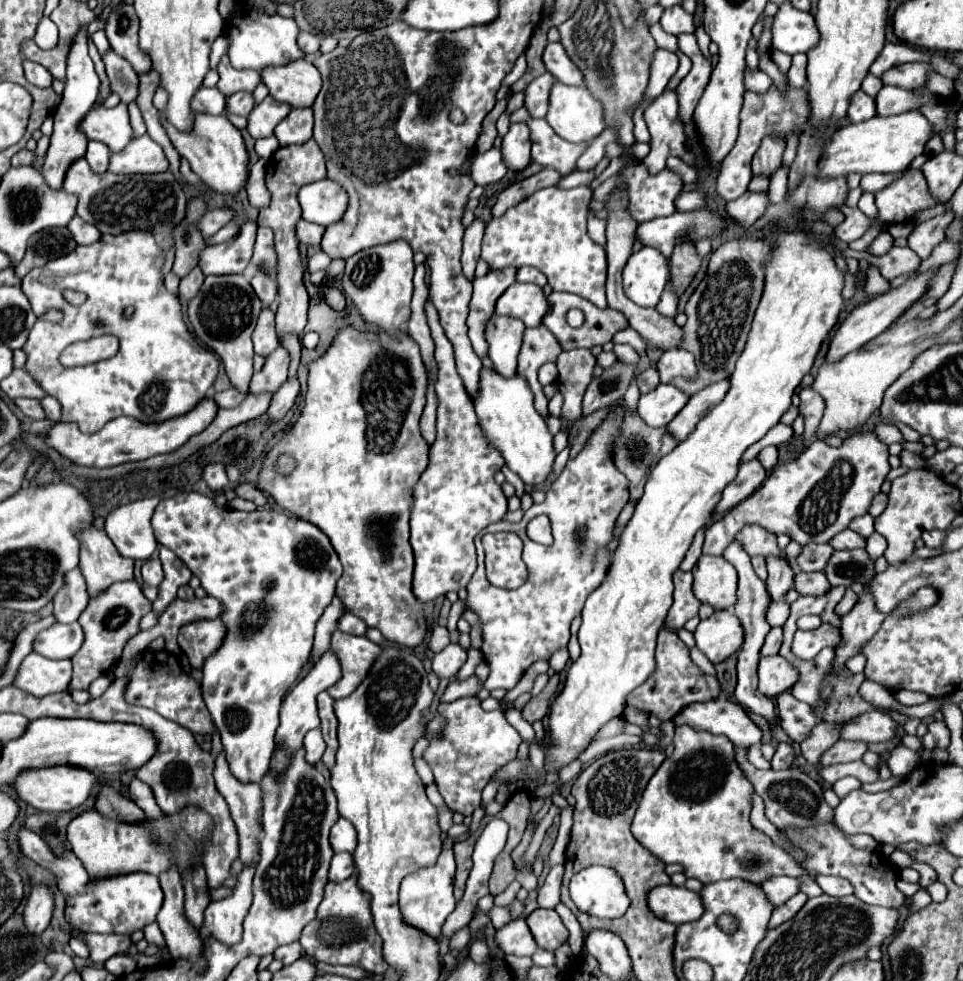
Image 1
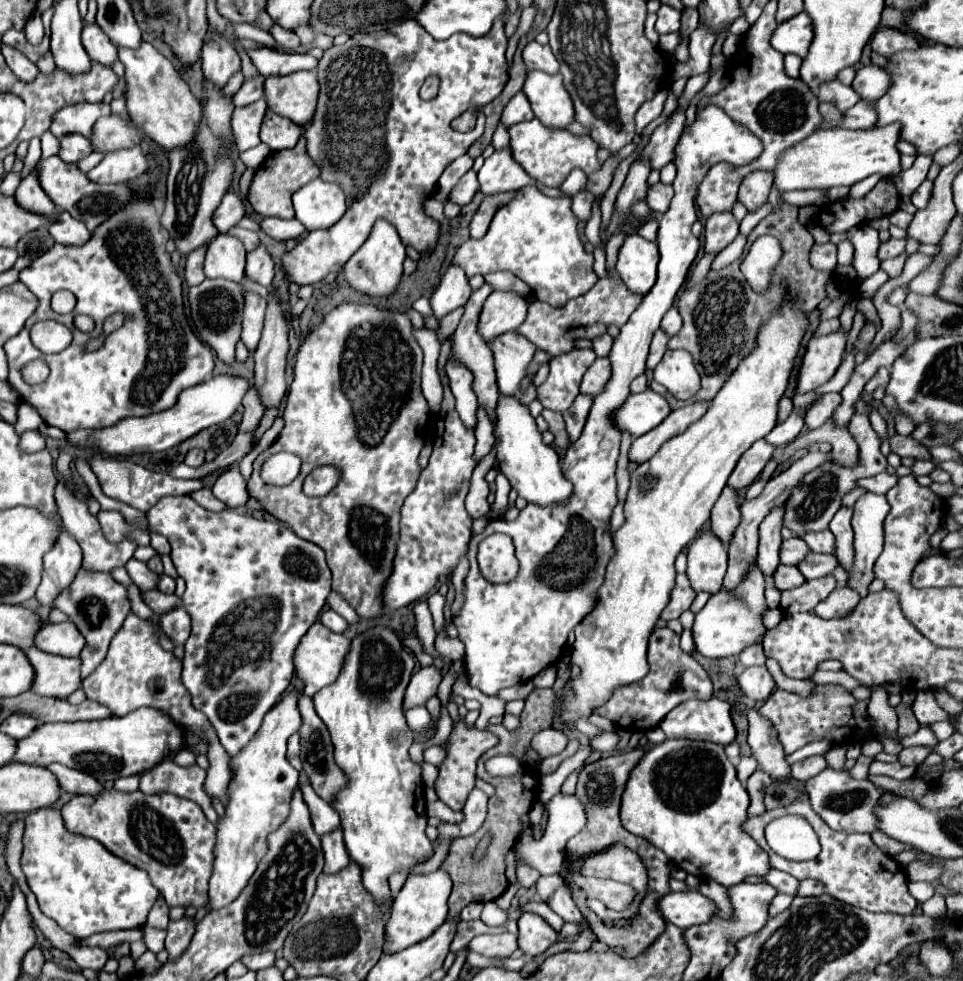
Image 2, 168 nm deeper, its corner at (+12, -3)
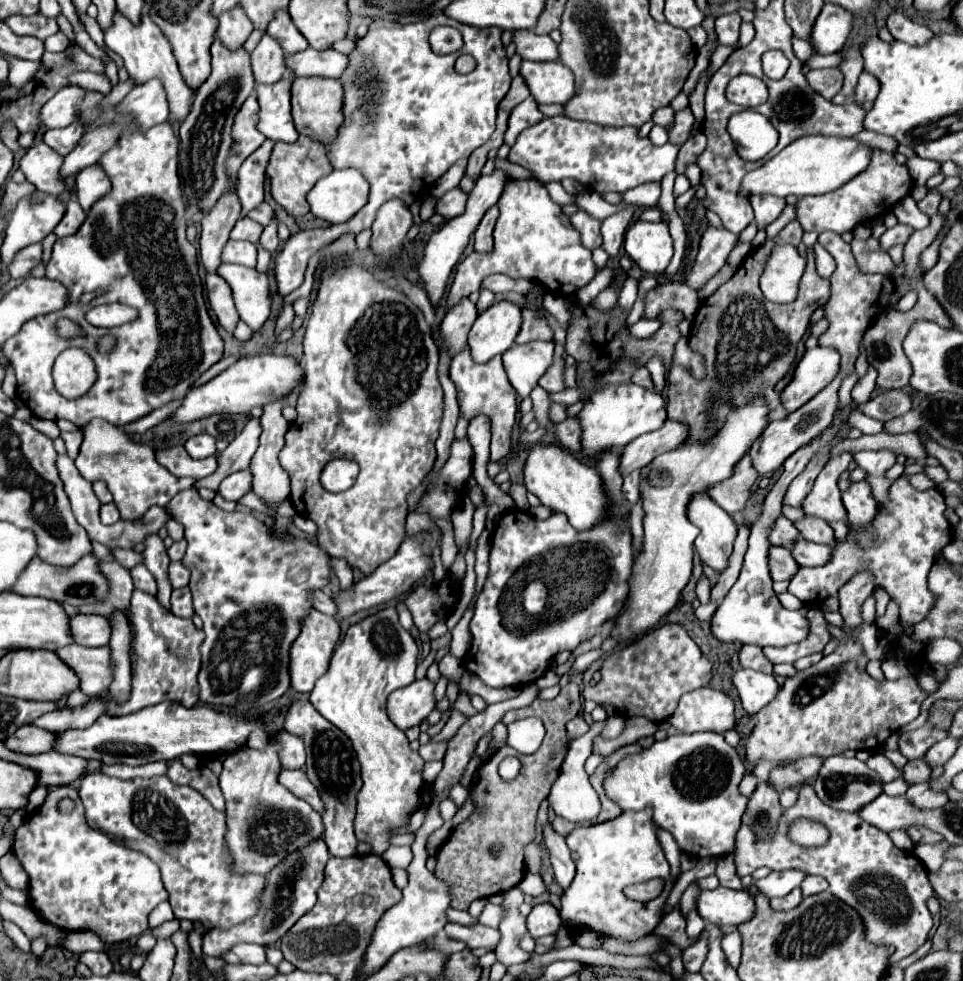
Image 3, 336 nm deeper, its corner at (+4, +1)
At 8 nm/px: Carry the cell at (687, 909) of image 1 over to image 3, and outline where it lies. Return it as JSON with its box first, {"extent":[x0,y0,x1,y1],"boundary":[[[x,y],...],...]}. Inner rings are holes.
{"extent":[696,886,754,926],"boundary":[[[718,886],[716,890],[702,890],[702,894],[698,894],[696,910],[698,910],[700,918],[706,924],[738,926],[738,924],[742,924],[742,922],[746,922],[746,920],[750,920],[754,916],[754,900],[752,900],[752,896],[748,892],[738,892],[738,890]]]}

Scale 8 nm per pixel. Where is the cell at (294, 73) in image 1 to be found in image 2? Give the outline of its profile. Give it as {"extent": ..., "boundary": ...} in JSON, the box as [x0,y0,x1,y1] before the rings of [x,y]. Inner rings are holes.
{"extent":[264,72,318,126],"boundary":[[[298,72],[284,78],[270,76],[264,84],[268,108],[276,114],[290,118],[298,126],[308,126],[316,112],[318,102],[318,78],[316,72]]]}

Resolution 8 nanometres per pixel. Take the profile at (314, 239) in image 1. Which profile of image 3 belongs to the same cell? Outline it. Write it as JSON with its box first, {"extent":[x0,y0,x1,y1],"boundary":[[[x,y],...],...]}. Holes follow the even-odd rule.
{"extent":[248,202,274,226],"boundary":[[[262,202],[262,206],[260,206],[260,208],[250,210],[248,218],[252,218],[252,220],[256,220],[258,224],[266,226],[268,222],[272,222],[272,218],[274,218],[274,210],[272,210],[272,208],[270,208],[266,202]]]}

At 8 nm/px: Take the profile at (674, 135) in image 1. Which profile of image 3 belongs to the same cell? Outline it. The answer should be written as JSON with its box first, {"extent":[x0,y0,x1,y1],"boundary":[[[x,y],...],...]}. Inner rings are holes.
{"extent":[602,204,638,258],"boundary":[[[628,204],[624,210],[608,216],[602,222],[602,238],[604,238],[602,248],[610,254],[610,258],[620,254],[620,248],[622,248],[622,242],[624,242],[624,234],[628,230],[630,222],[634,220],[636,208],[638,208],[636,204]]]}

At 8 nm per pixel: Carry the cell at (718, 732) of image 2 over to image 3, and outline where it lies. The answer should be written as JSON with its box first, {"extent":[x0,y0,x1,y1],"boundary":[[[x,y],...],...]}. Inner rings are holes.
{"extent":[670,688,734,734],"boundary":[[[700,688],[684,694],[676,712],[670,718],[674,730],[684,734],[718,732],[724,734],[734,728],[734,700],[722,690]]]}

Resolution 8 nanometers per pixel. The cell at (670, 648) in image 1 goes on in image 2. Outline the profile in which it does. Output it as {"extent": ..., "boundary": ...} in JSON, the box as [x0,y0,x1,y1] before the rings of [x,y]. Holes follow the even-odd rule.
{"extent":[596,628,712,730],"boundary":[[[656,628],[652,632],[648,644],[648,666],[650,672],[642,680],[614,690],[608,702],[596,708],[596,714],[612,720],[618,728],[650,730],[656,728],[662,722],[662,718],[678,704],[690,698],[708,700],[712,696],[712,682],[706,670],[690,654],[682,652],[680,636],[670,628]]]}

